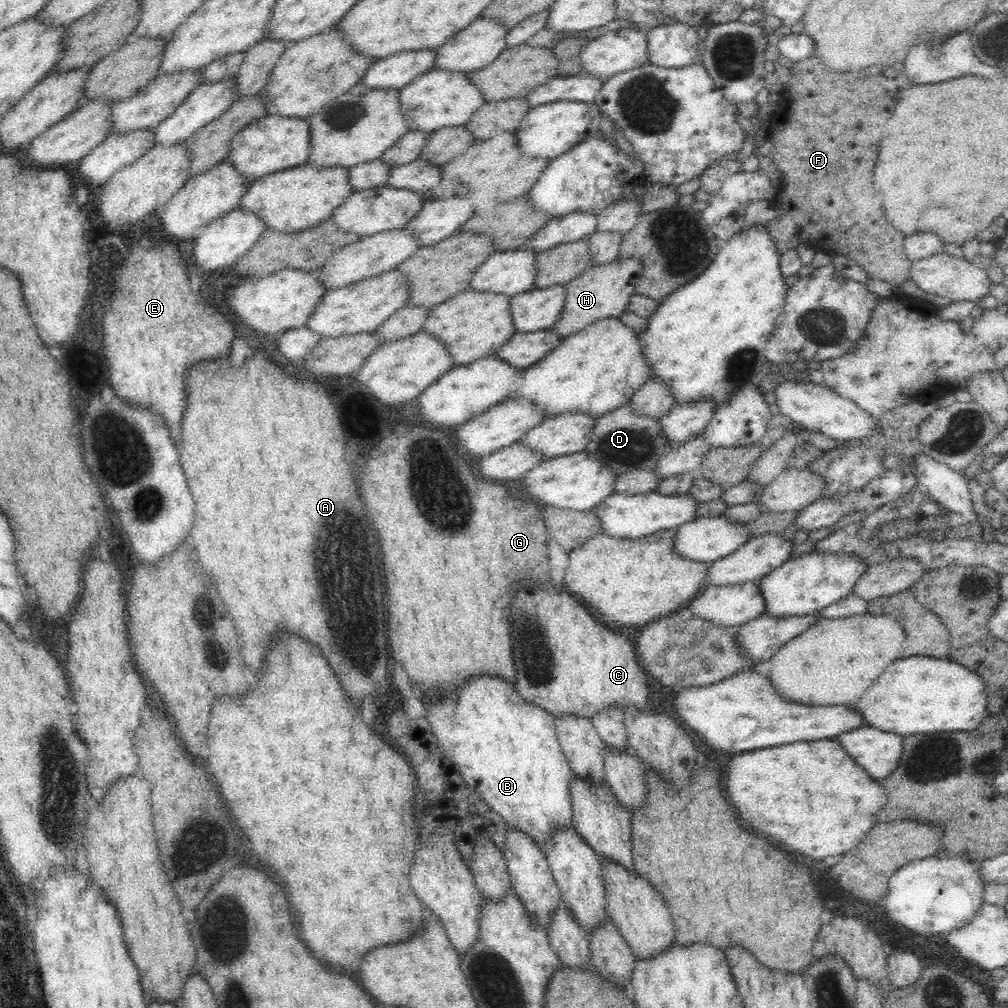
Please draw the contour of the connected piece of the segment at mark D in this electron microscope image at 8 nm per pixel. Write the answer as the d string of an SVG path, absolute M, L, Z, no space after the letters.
M623 404L596 418L592 436L584 452L589 458L604 463L604 467L612 469L612 472L618 475L638 469L654 468L658 459L665 456L669 448L657 418L636 415L632 413L630 405Z

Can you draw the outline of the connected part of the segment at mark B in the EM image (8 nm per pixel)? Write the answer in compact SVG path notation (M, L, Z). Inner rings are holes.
M488 675L466 681L457 692L458 698L423 702L428 710L427 721L436 735L441 752L457 764L470 790L476 792L503 820L507 830L522 831L536 847L543 850L551 834L574 829L570 783L574 778L556 734L554 718L548 711L529 705L517 694L514 685L500 677Z

